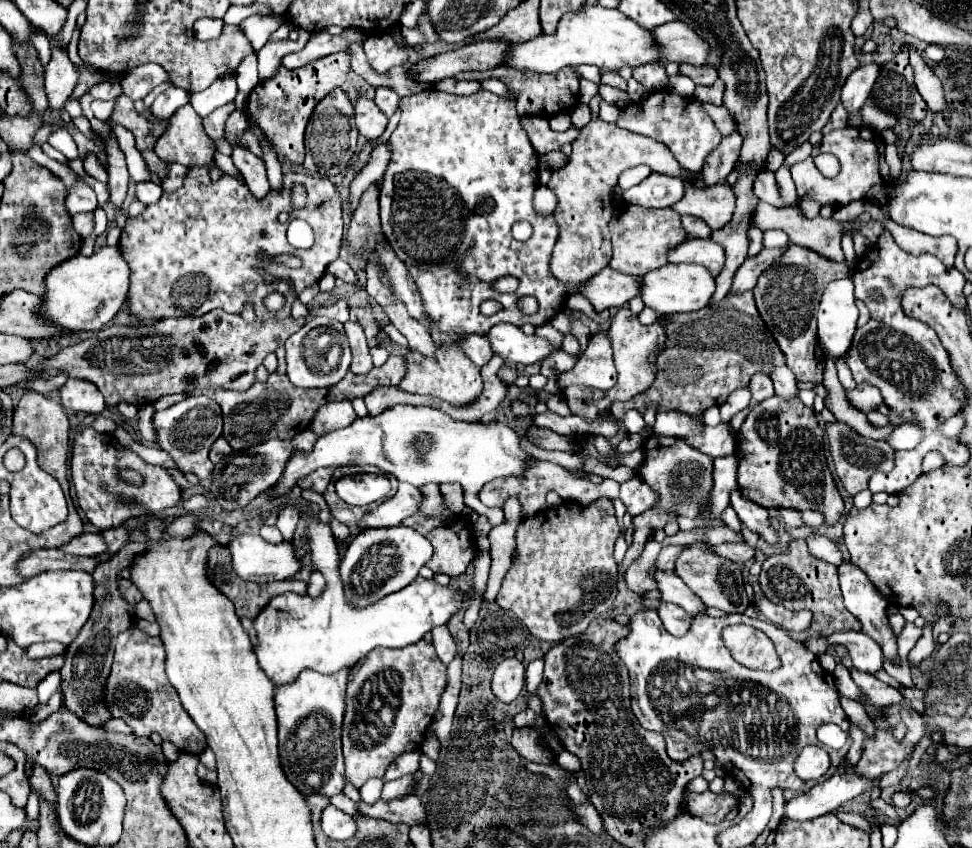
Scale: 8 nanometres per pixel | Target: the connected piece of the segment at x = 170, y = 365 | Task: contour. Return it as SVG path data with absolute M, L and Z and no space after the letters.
M211 310L203 314L201 318L167 318L159 322L151 322L147 326L139 328L127 328L127 326L107 326L101 332L89 336L87 340L69 346L61 350L59 354L43 360L43 364L37 366L41 376L55 376L59 370L67 370L73 378L83 378L93 382L101 394L105 396L107 406L117 406L121 400L127 400L135 406L145 406L147 402L155 402L157 398L165 394L175 392L193 392L203 388L223 388L223 390L249 390L253 382L257 380L255 372L261 366L263 358L269 352L275 352L279 346L285 344L285 340L297 332L305 320L293 320L287 318L285 322L259 322L247 324L241 316L227 314L225 310Z

